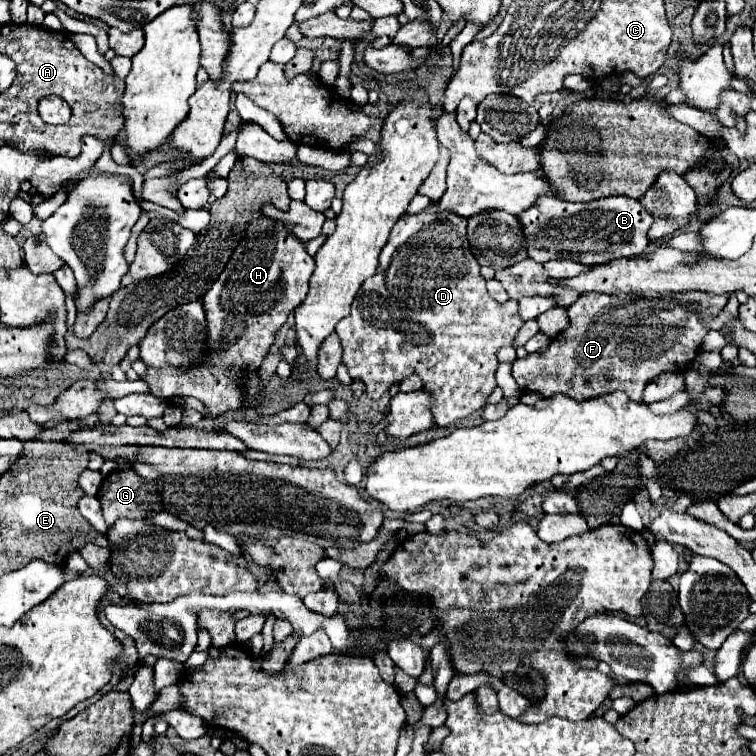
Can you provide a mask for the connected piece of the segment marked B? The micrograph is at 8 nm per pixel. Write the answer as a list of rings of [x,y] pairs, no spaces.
[[[540,196],[528,210],[518,214],[518,222],[532,260],[546,262],[566,258],[594,266],[640,254],[648,246],[646,232],[652,224],[652,216],[644,210],[640,200],[626,196],[602,198],[584,204],[564,202],[554,196]]]

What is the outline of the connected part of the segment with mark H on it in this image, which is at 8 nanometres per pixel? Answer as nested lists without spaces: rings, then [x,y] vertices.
[[[270,218],[250,222],[226,268],[202,298],[208,324],[208,358],[190,366],[190,370],[148,368],[142,380],[148,384],[150,394],[166,402],[188,396],[198,398],[206,406],[206,418],[218,418],[228,410],[242,408],[246,374],[260,370],[276,332],[290,312],[304,302],[312,270],[312,256],[284,222]]]

